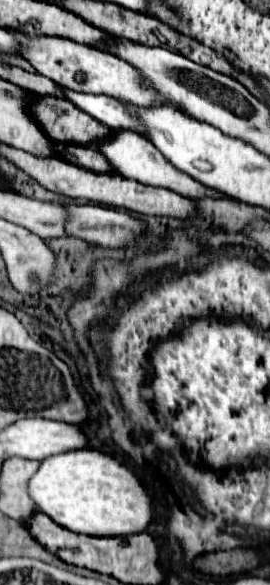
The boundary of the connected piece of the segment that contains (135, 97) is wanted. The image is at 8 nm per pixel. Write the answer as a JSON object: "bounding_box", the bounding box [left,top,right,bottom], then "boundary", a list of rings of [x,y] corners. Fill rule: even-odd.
{"bounding_box":[16,33,184,111],"boundary":[[[16,33],[16,37],[22,41],[22,57],[26,61],[30,61],[30,65],[44,77],[48,79],[54,79],[58,85],[66,87],[66,89],[72,89],[72,91],[80,91],[80,93],[94,93],[94,95],[108,95],[108,97],[114,97],[114,99],[120,99],[120,101],[126,101],[126,103],[132,103],[136,107],[160,107],[160,105],[170,105],[178,111],[184,111],[180,109],[176,103],[168,101],[162,93],[158,93],[154,87],[150,87],[144,79],[142,79],[142,73],[138,69],[134,69],[130,63],[122,61],[120,57],[116,55],[110,55],[106,51],[100,51],[100,49],[94,49],[94,47],[86,47],[86,45],[78,45],[74,41],[68,41],[68,39],[60,39],[60,37],[26,37],[26,35],[20,35]],[[76,71],[82,71],[86,75],[86,81],[84,83],[78,83],[74,79]]]}

